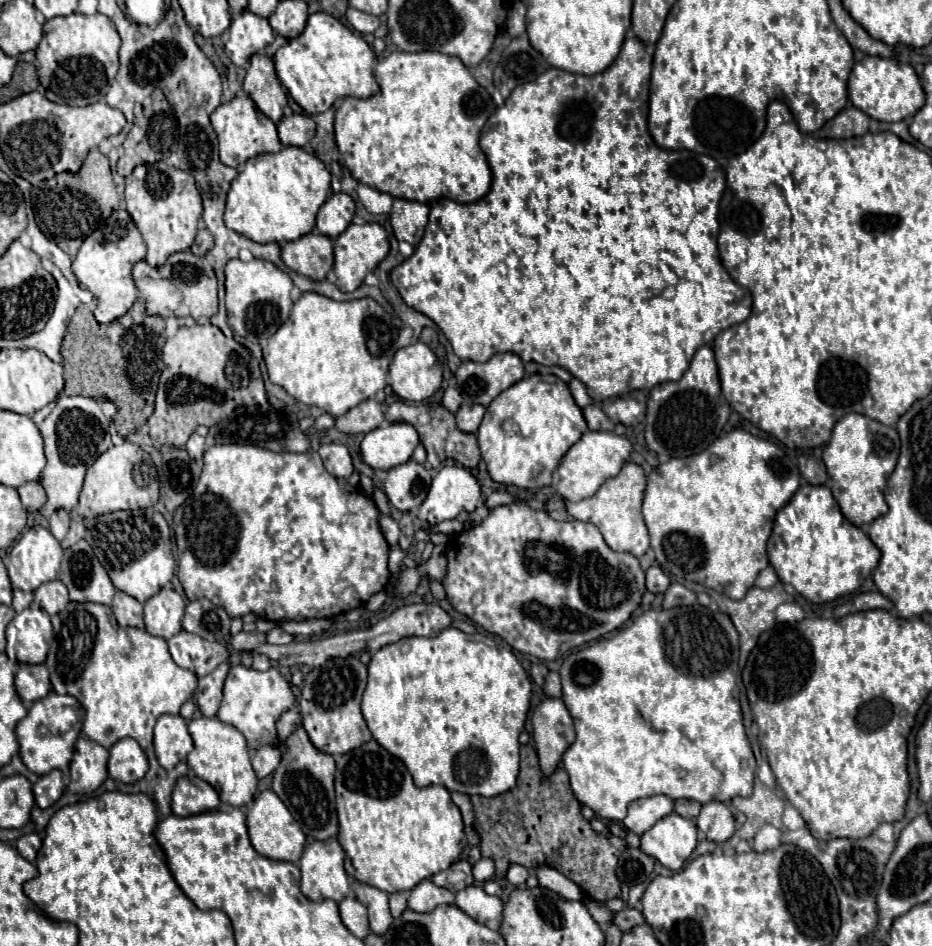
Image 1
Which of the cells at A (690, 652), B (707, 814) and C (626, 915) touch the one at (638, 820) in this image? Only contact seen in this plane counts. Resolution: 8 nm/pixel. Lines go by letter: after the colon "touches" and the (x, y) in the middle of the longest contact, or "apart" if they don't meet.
A: touches (644, 797)
B: apart
C: apart

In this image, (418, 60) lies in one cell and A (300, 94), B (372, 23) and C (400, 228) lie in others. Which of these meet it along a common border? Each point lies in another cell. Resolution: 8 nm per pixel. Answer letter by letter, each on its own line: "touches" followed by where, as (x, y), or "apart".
A: touches (368, 96)
B: apart
C: touches (412, 200)

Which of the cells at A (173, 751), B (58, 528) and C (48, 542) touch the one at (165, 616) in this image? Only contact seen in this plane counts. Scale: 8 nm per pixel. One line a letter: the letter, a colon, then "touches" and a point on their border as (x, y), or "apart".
A: apart
B: apart
C: apart

